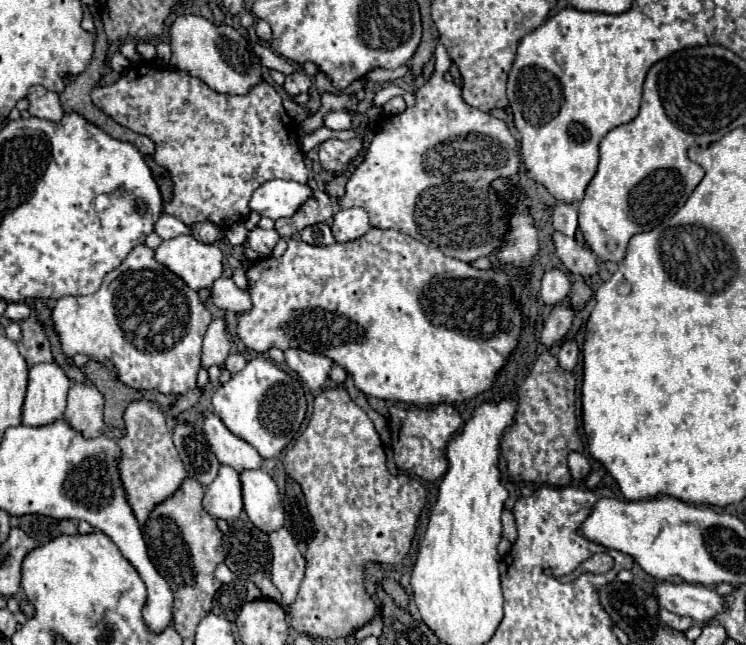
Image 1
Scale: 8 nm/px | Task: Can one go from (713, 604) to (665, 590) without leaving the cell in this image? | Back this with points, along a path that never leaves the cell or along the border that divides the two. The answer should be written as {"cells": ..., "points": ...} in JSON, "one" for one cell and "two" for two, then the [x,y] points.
{"cells":"one","points":[[713,598]]}

